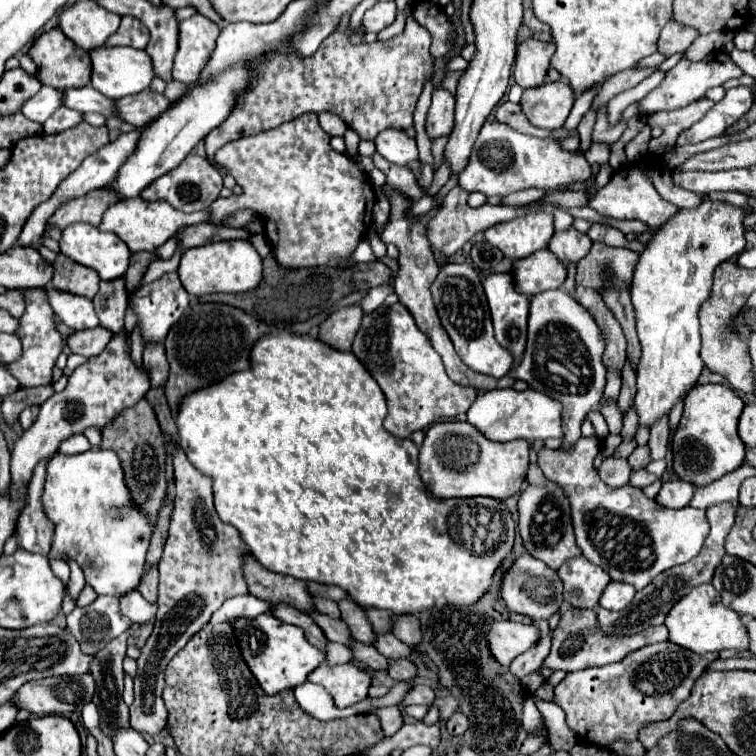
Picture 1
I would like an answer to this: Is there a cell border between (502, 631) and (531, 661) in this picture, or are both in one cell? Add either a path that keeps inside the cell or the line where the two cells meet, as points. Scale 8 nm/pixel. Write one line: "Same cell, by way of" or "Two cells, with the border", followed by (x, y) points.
Two cells, with the border (507, 670), (515, 658), (530, 651), (542, 639), (542, 630), (534, 624)

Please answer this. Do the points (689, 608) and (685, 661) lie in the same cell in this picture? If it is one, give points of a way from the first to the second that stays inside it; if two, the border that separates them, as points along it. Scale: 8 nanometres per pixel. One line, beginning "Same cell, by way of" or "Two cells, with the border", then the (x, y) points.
Two cells, with the border (669, 639), (672, 643), (678, 644), (681, 648), (686, 648), (688, 651), (696, 652), (700, 655), (706, 653), (718, 653)

